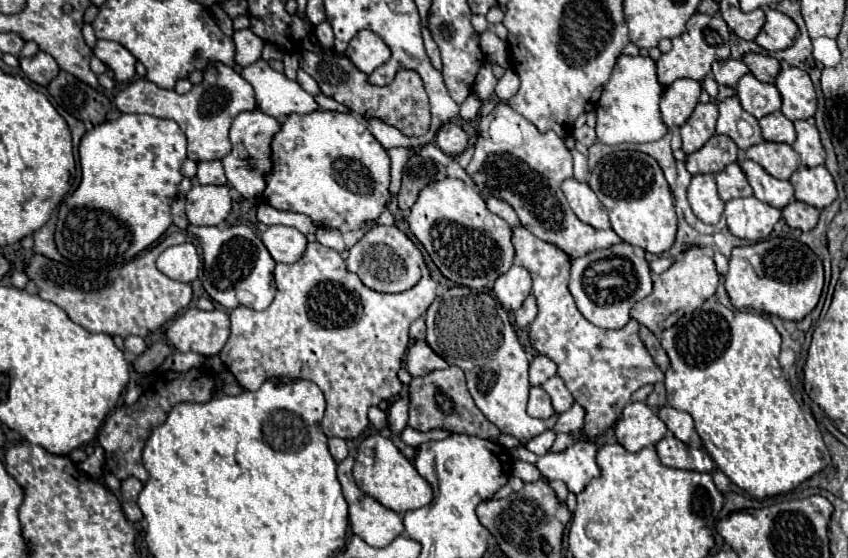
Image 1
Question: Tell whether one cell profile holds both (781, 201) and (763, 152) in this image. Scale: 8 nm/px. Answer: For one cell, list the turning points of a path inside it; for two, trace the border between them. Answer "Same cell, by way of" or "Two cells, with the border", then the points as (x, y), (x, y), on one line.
Two cells, with the border (741, 156), (743, 158), (751, 159), (752, 161), (759, 163), (768, 173), (770, 173), (770, 175), (776, 177), (776, 179), (790, 180)

